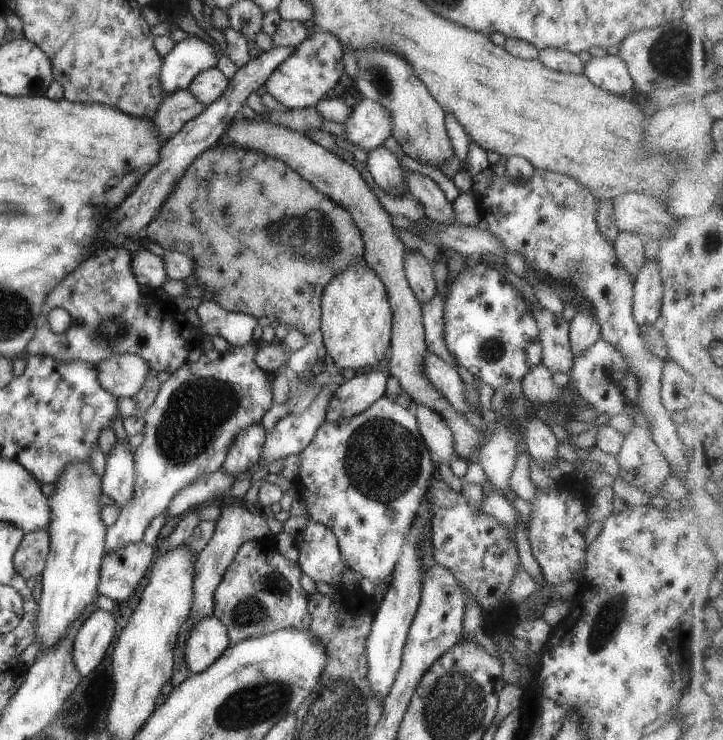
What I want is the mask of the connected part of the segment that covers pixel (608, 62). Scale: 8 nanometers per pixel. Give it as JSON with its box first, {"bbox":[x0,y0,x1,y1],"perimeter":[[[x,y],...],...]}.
{"bbox":[583,55,635,96],"perimeter":[[[616,55],[592,57],[584,64],[583,75],[602,90],[618,96],[629,96],[635,84],[628,65]]]}

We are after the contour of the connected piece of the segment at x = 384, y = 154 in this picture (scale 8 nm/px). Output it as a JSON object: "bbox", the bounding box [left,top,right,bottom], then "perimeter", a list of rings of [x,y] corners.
{"bbox":[366,145,407,199],"perimeter":[[[384,145],[376,146],[368,152],[366,168],[374,182],[391,197],[398,199],[404,197],[407,187],[405,169],[400,166],[398,157]]]}

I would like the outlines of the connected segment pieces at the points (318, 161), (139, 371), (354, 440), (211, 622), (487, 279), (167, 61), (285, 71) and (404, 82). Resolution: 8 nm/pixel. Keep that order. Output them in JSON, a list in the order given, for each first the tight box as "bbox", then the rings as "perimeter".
[{"bbox":[223,115,482,461],"perimeter":[[[239,115],[232,120],[228,132],[223,138],[231,145],[260,151],[285,162],[292,170],[313,184],[322,194],[340,204],[352,215],[356,226],[362,232],[365,242],[364,257],[370,268],[378,274],[378,278],[386,285],[388,300],[392,308],[392,336],[390,350],[390,374],[400,383],[401,388],[410,396],[414,405],[424,404],[438,411],[438,414],[448,422],[454,437],[454,457],[468,461],[468,458],[479,450],[482,440],[479,432],[474,429],[458,412],[443,394],[430,384],[424,374],[424,356],[428,352],[424,340],[424,324],[422,324],[421,301],[416,298],[410,288],[404,272],[404,245],[398,238],[398,232],[392,224],[391,216],[374,194],[369,184],[353,165],[339,159],[334,153],[318,145],[300,132],[294,132],[284,126],[274,126],[266,120],[248,120]]]},{"bbox":[96,354,150,398],"perimeter":[[[115,354],[96,364],[98,382],[116,398],[130,398],[142,388],[150,372],[146,360],[133,354]]]},{"bbox":[293,396,436,584],"perimeter":[[[381,396],[372,406],[352,418],[342,418],[337,422],[324,420],[314,432],[312,442],[308,442],[297,454],[300,465],[293,492],[306,504],[308,516],[334,532],[342,560],[355,573],[375,584],[388,581],[420,502],[436,475],[432,455],[422,438],[413,408],[404,408],[393,399]]]},{"bbox":[183,614,230,674],"perimeter":[[[214,614],[194,624],[183,661],[192,674],[206,670],[230,646],[228,630]]]},{"bbox":[442,255,542,388],"perimeter":[[[474,255],[461,257],[465,269],[451,283],[446,280],[442,289],[446,347],[460,365],[488,386],[497,388],[510,380],[521,382],[528,370],[542,364],[538,324],[520,293],[501,272],[478,262]]]},{"bbox":[160,36,218,95],"perimeter":[[[188,36],[163,58],[160,86],[166,95],[186,89],[200,72],[218,64],[215,48],[200,37]]]},{"bbox":[264,30,344,109],"perimeter":[[[316,30],[294,47],[294,52],[272,71],[270,78],[264,84],[265,90],[288,109],[303,109],[315,105],[334,89],[344,74],[343,49],[340,40],[334,34]]]},{"bbox":[354,50,455,168],"perimeter":[[[382,50],[355,52],[359,75],[354,78],[354,85],[364,99],[380,102],[390,110],[392,118],[392,136],[400,144],[404,154],[418,160],[420,164],[428,164],[434,168],[442,168],[448,158],[455,155],[452,140],[446,132],[446,114],[442,106],[434,102],[428,94],[426,85],[414,76],[410,66],[402,62],[396,54],[382,54]]]}]

